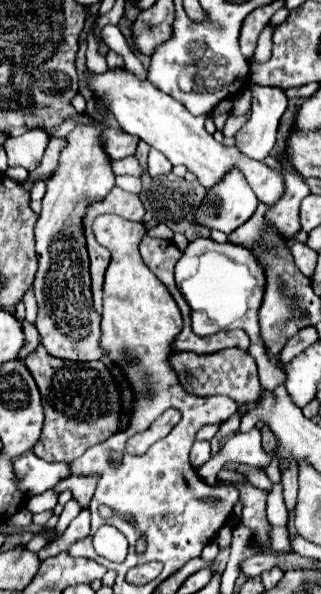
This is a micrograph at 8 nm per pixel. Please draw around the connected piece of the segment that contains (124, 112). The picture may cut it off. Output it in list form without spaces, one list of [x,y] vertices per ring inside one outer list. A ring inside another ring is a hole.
[[[125,69],[107,71],[105,75],[89,75],[89,87],[93,89],[93,95],[99,97],[111,109],[123,131],[137,135],[147,145],[161,151],[173,165],[179,165],[172,168],[172,172],[178,177],[184,177],[191,171],[205,189],[211,189],[211,185],[215,185],[215,181],[219,181],[219,177],[223,177],[227,169],[239,169],[261,203],[271,205],[283,195],[283,179],[275,169],[269,169],[261,161],[243,157],[237,147],[217,143],[213,135],[205,131],[205,117],[211,115],[193,117],[179,101],[153,87],[149,81],[135,79],[135,75]]]

